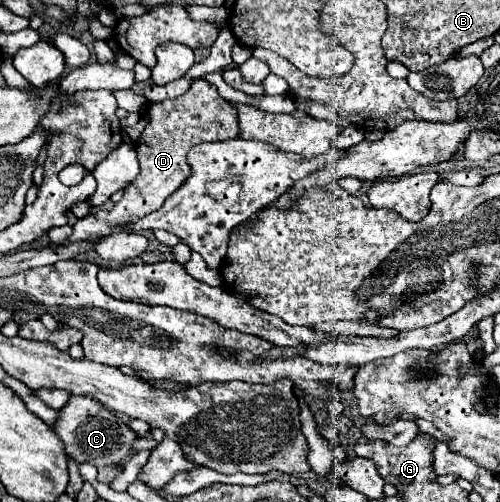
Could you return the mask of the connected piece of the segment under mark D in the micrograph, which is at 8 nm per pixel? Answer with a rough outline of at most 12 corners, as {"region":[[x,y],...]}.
{"region":[[196,79],[150,103],[140,175],[62,245],[102,239],[160,209],[190,175],[186,153],[238,137],[236,109]]}

